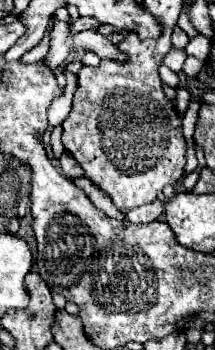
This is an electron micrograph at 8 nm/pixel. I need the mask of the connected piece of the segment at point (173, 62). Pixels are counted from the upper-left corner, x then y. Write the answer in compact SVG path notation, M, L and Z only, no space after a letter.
M170 49L170 53L164 57L164 65L168 69L172 69L174 73L180 73L182 71L182 65L184 65L184 59L186 59L186 53L184 51Z

